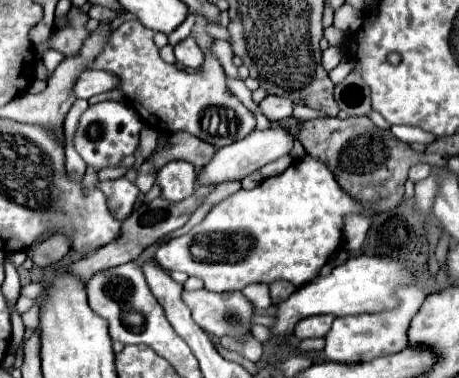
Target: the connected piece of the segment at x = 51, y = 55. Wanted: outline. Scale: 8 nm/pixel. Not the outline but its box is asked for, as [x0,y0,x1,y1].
[41,49,63,77]

